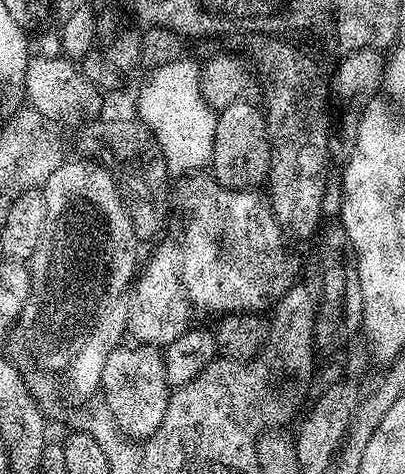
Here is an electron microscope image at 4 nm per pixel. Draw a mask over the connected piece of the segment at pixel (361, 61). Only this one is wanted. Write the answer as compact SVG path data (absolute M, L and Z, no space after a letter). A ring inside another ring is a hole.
M367 48L343 57L337 63L340 65L333 70L332 80L330 76L330 108L334 113L334 119L331 121L328 133L328 158L333 165L343 166L350 162L350 154L354 154L354 142L358 142L358 122L362 122L362 114L366 110L370 98L374 98L374 94L378 94L378 90L382 86L385 63L386 56L383 51Z

